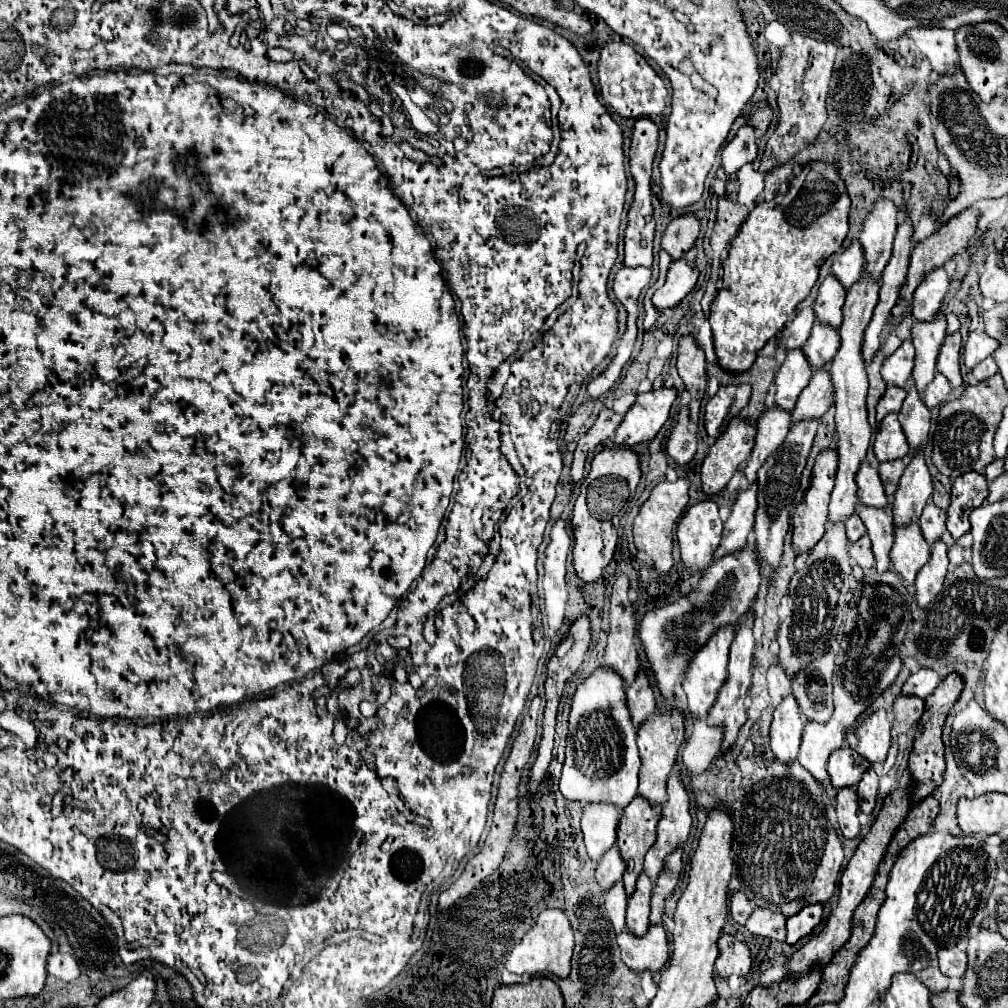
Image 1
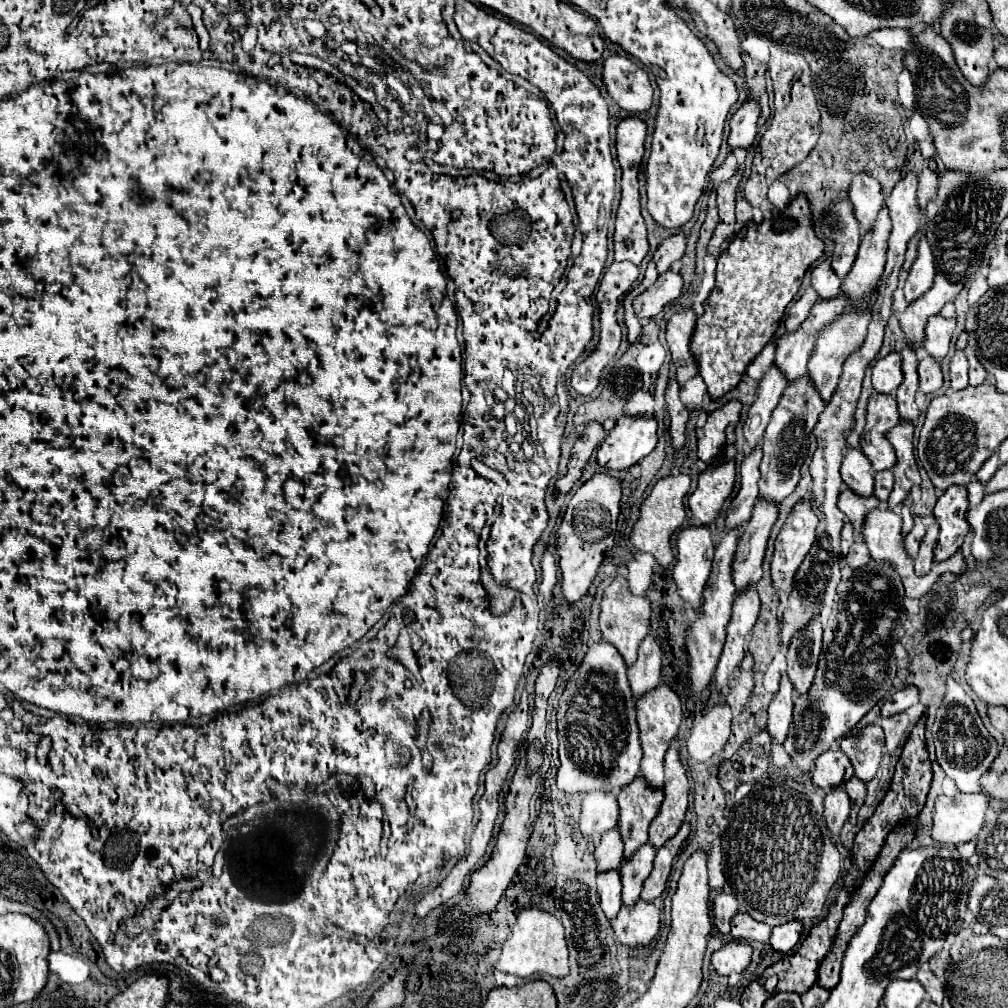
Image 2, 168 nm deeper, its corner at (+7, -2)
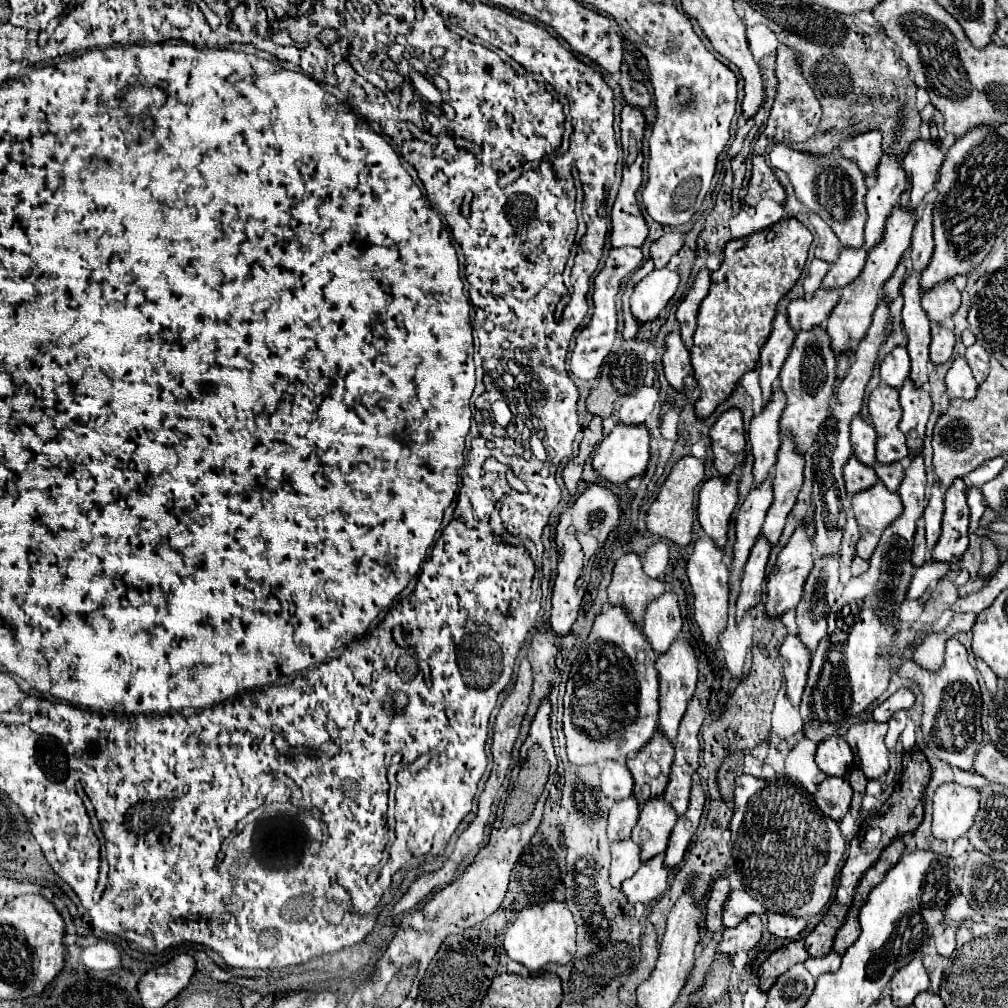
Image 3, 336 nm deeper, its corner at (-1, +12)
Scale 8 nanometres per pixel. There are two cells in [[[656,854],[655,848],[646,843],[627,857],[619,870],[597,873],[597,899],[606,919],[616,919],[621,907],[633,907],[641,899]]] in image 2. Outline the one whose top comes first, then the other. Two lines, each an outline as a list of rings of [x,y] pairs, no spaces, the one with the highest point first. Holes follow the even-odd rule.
[[[646,843],[623,861],[619,869],[623,907],[633,907],[641,899],[644,882],[650,876],[656,854],[655,848],[650,843]]]
[[[619,870],[597,873],[597,899],[609,921],[616,919],[623,907],[621,899],[622,883]]]

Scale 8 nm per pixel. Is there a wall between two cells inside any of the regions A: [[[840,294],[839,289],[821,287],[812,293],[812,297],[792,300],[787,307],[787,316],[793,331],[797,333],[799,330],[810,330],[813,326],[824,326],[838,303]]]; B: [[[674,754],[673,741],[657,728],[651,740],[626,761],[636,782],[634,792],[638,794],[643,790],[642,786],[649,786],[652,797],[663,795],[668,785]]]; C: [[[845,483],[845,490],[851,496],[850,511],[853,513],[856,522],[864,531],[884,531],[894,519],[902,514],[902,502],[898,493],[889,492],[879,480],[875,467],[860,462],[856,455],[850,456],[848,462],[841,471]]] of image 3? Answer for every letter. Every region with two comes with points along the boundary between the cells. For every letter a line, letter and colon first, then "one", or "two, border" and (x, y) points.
A: one
B: one
C: two, border (878, 480), (865, 489), (857, 491), (851, 497)

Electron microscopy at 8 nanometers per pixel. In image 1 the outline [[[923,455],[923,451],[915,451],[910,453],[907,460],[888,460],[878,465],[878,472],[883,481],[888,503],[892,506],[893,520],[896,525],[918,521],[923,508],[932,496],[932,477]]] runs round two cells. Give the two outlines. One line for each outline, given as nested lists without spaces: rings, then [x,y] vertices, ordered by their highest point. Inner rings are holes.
[[[915,451],[907,457],[899,487],[889,504],[896,525],[918,521],[932,496],[932,477],[923,455],[923,451]]]
[[[888,460],[888,462],[882,462],[878,465],[878,472],[883,481],[883,487],[885,489],[885,495],[887,496],[888,503],[892,503],[894,494],[899,487],[901,475],[905,470],[906,460]]]

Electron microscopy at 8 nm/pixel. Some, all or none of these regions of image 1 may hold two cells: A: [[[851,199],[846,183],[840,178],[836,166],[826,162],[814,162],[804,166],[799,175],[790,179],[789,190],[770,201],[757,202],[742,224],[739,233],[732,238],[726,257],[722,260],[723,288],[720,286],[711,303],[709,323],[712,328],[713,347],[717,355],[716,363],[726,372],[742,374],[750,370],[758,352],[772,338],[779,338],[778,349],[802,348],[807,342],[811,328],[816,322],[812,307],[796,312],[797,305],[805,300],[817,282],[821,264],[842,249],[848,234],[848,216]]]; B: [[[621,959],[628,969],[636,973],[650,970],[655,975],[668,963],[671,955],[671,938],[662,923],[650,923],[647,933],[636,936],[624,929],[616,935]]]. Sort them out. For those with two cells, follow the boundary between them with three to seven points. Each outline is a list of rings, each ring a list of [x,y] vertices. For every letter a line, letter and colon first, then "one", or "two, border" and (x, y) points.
A: two, border (796, 312), (784, 324), (777, 337)
B: one

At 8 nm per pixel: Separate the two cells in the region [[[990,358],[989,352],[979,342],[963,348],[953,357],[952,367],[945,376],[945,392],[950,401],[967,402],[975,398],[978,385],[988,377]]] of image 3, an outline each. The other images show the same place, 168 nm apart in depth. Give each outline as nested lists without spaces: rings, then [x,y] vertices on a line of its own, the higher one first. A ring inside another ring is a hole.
[[[977,342],[973,346],[963,348],[961,353],[966,363],[968,363],[969,370],[971,370],[977,384],[983,384],[989,374],[991,358],[989,352]]]
[[[962,353],[953,357],[952,367],[945,376],[945,392],[950,401],[971,401],[975,398],[978,385]]]

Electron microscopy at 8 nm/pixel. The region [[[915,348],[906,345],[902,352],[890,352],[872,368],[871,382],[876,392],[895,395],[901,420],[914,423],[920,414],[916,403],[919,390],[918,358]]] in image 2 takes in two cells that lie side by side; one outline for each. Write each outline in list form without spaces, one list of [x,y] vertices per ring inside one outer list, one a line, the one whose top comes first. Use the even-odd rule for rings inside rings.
[[[906,345],[902,349],[902,373],[903,379],[898,386],[895,398],[897,399],[898,412],[901,420],[914,423],[920,414],[916,403],[916,395],[919,390],[919,377],[917,372],[918,358],[915,348]]]
[[[892,351],[873,365],[871,382],[876,392],[889,395],[897,393],[903,379],[901,364],[901,353]]]

